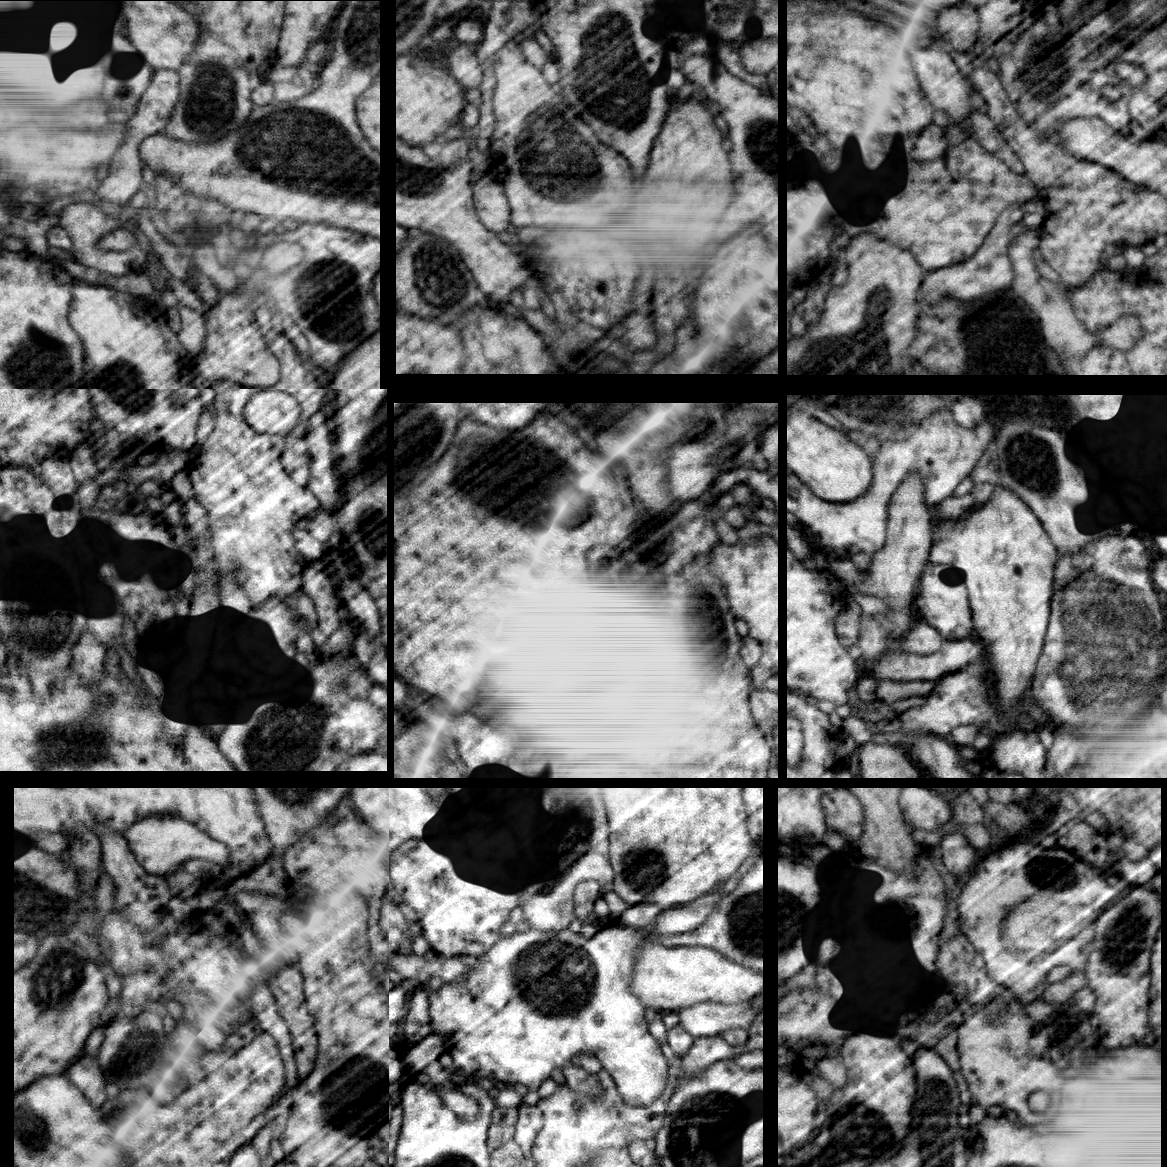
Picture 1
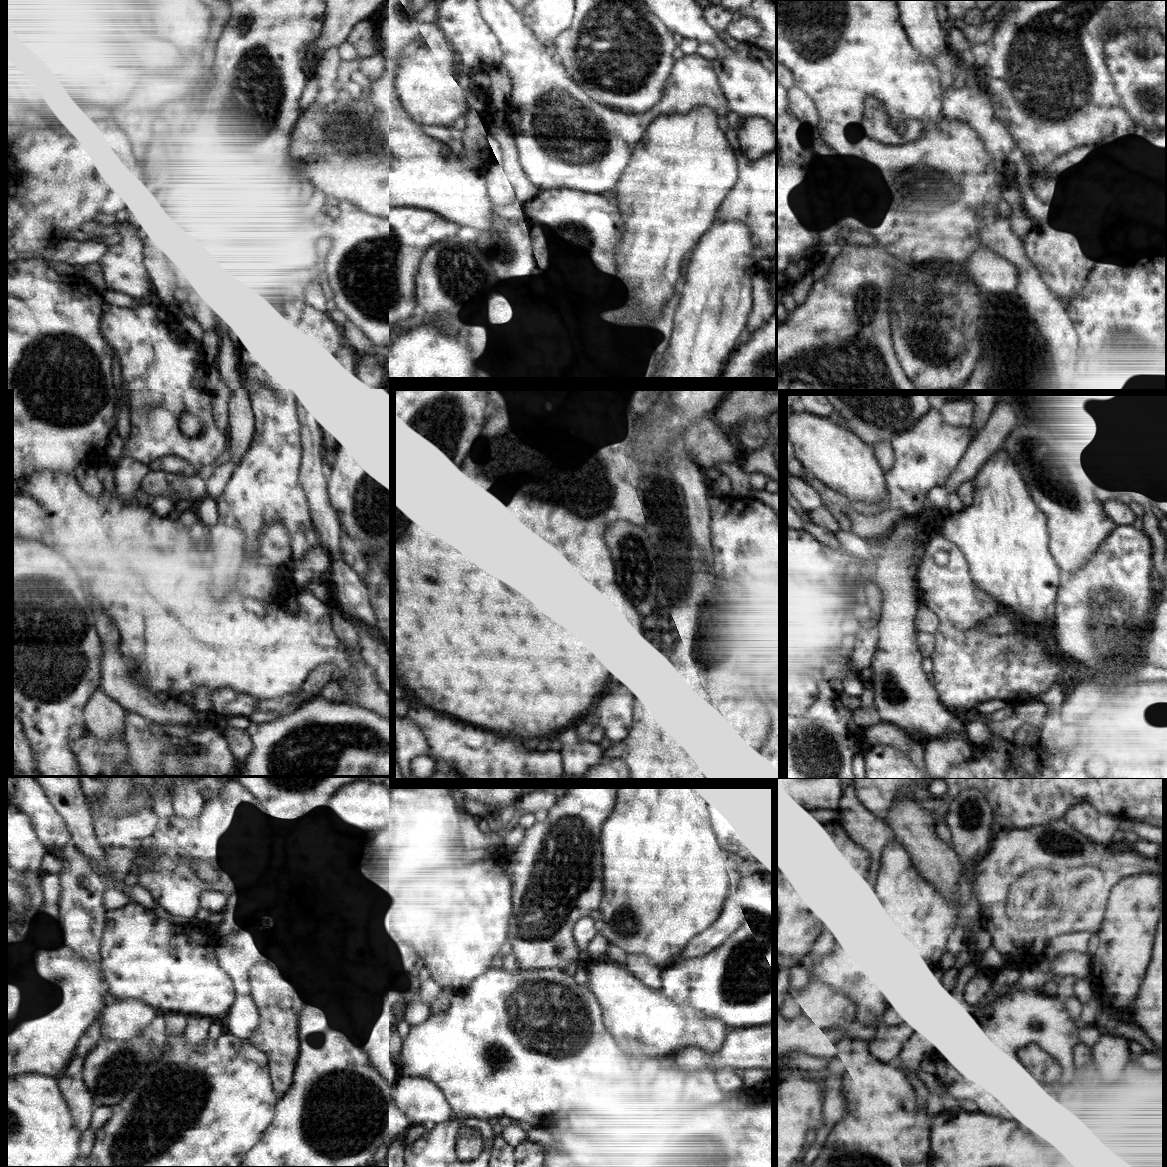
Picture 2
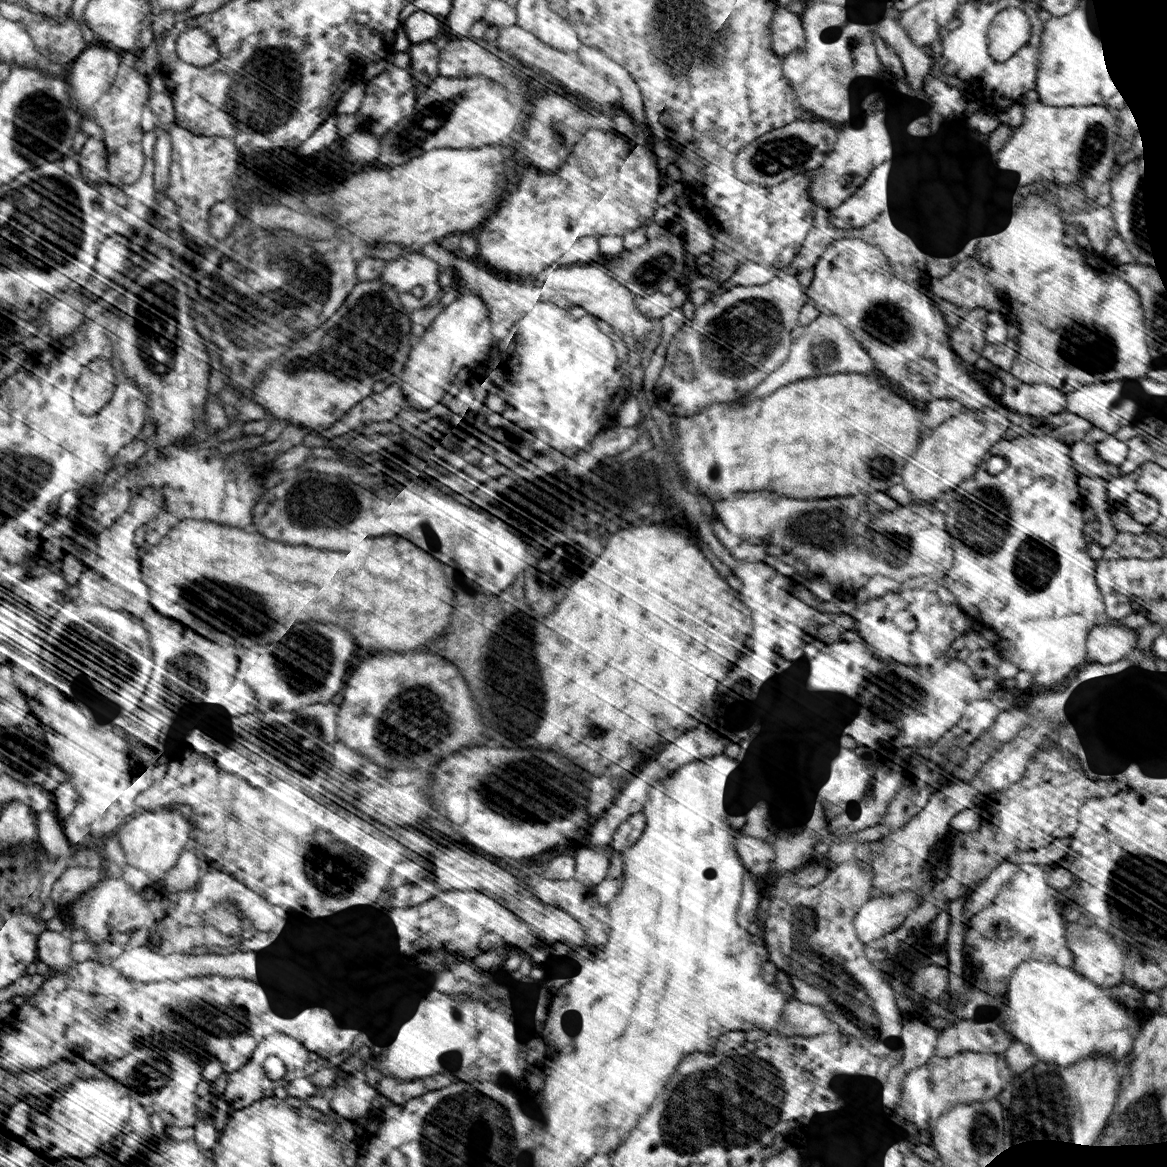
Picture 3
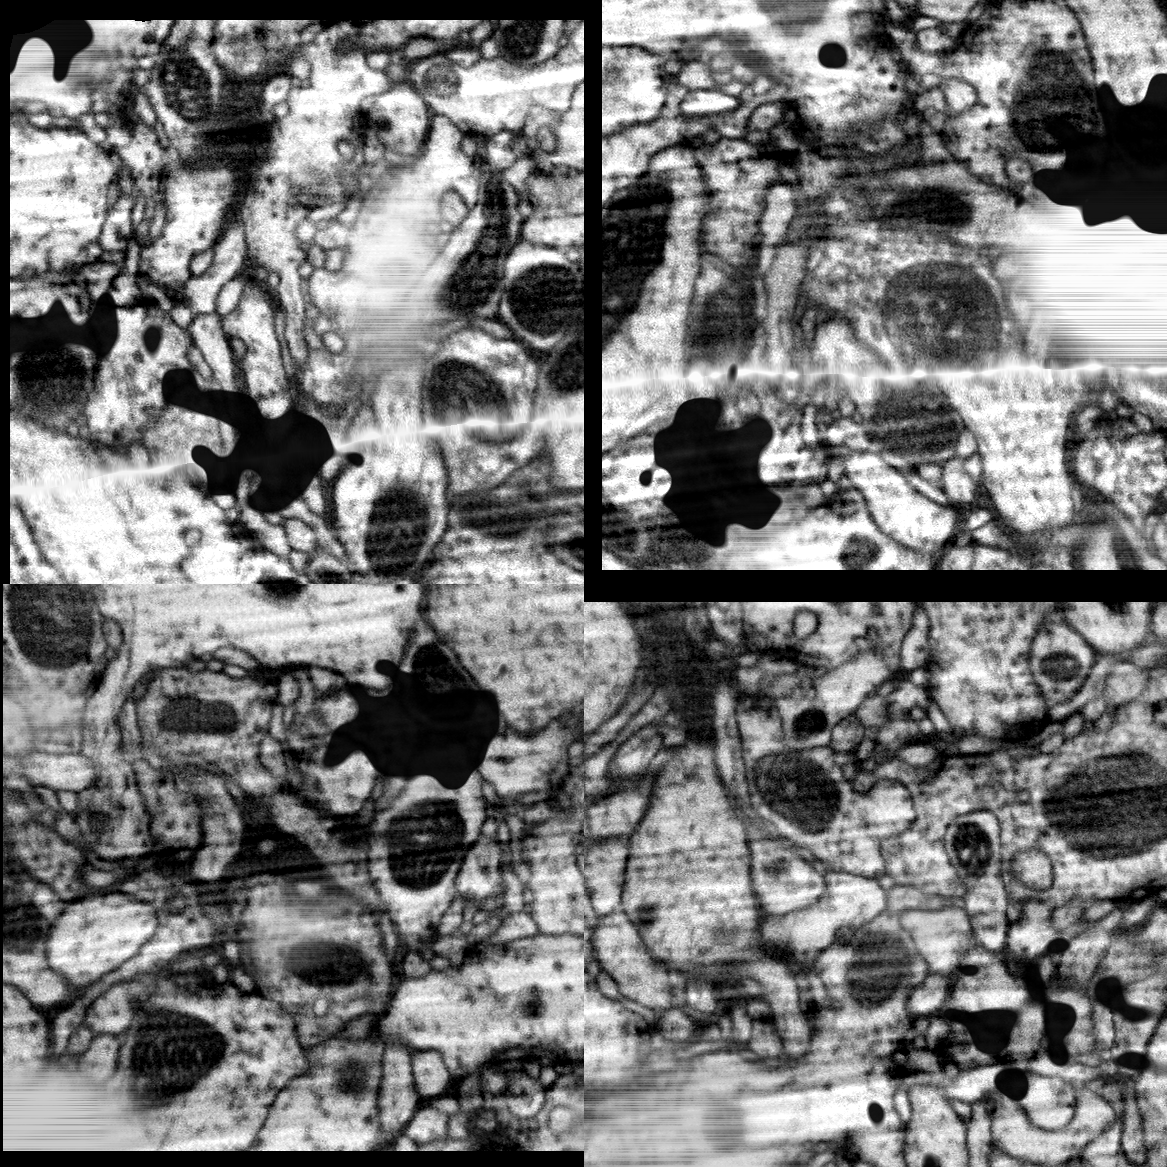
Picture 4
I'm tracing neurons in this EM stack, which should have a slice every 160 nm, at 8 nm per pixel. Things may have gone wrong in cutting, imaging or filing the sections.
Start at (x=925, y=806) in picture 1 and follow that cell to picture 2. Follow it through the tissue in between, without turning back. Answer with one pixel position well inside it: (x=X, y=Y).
(x=940, y=754)

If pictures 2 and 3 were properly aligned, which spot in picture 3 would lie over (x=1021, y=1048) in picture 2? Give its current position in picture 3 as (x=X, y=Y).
(x=995, y=57)

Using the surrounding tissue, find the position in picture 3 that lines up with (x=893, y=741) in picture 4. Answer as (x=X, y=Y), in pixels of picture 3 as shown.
(x=674, y=256)

